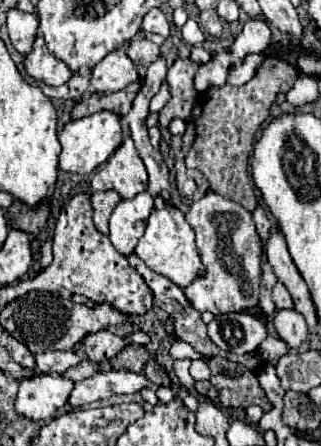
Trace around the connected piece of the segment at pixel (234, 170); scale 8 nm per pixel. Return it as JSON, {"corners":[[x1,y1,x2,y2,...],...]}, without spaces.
{"corners":[[265,57,261,67,257,69,255,77,245,83,243,87,211,87,197,97,197,105,193,109,193,119,197,125,197,139,193,143,193,153,187,157,187,167,199,169,209,185,211,191,233,199,241,203,245,209,253,211,257,205,257,197,253,191,253,183,249,181,249,153,255,145,255,135,261,129,261,125,269,117,271,105,277,101,279,93,287,93,295,79,299,77,299,71,291,67,287,61,277,57]]}

